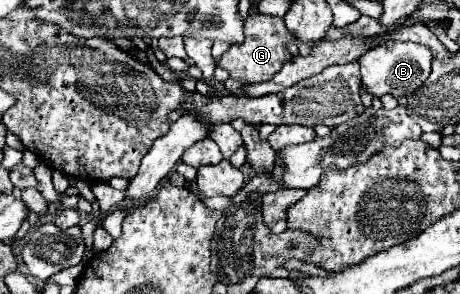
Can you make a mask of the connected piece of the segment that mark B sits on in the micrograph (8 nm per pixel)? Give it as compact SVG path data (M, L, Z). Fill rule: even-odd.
M390 41L386 45L378 45L378 47L370 49L358 61L360 61L360 71L362 71L362 83L374 99L380 99L386 93L390 93L392 97L398 99L402 95L414 93L426 81L426 77L430 75L432 53L428 47L418 45L418 43Z

